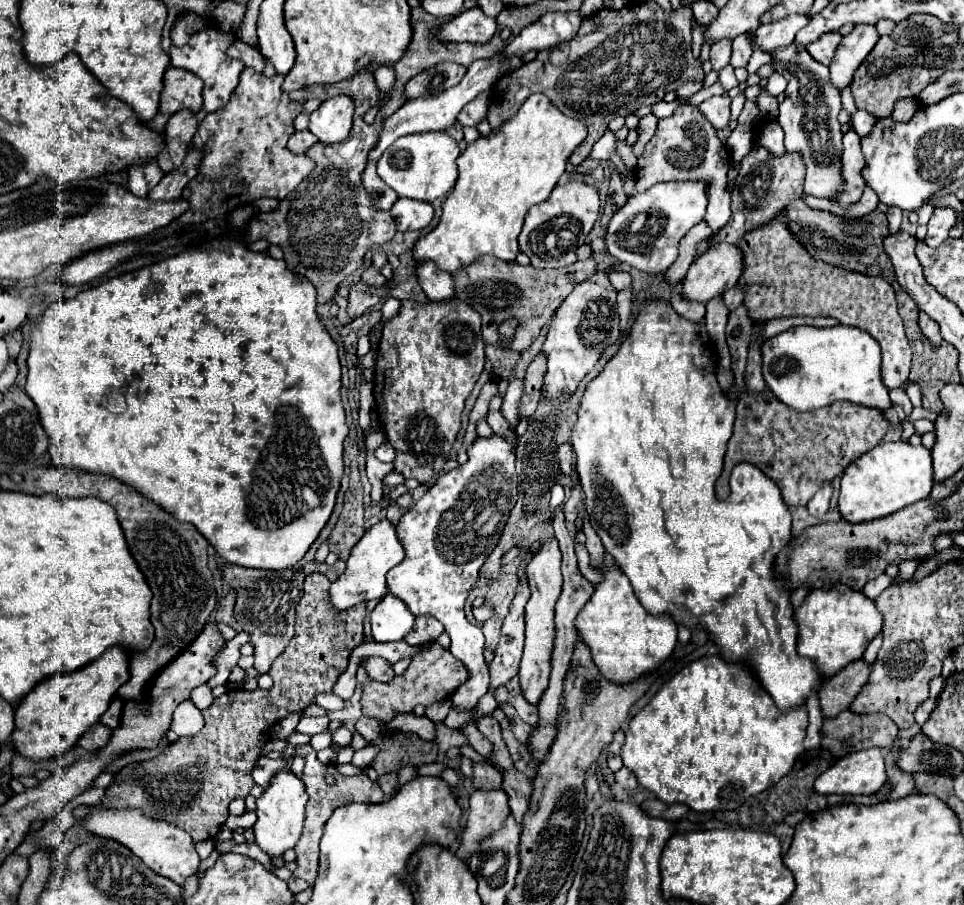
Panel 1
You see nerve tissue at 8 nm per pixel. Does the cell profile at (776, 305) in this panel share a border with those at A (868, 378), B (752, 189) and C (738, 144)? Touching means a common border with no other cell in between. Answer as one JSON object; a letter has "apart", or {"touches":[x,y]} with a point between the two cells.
{"A":{"touches":[879,346]},"B":{"touches":[757,227]},"C":"apart"}

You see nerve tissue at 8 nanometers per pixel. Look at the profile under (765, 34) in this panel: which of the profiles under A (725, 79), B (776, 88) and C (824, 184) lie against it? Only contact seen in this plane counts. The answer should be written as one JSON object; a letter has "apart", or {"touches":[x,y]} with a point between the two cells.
{"A":"apart","B":"apart","C":{"touches":[781,46]}}

